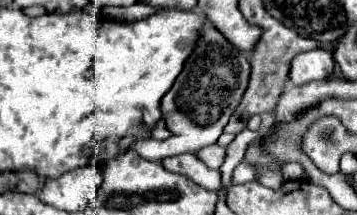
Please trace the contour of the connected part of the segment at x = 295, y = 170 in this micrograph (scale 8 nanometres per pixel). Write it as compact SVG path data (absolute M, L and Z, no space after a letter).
M287 163L287 165L281 169L281 175L283 175L285 181L299 179L299 177L303 175L303 169L301 169L301 165L297 165L297 163Z

